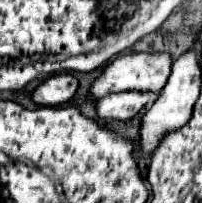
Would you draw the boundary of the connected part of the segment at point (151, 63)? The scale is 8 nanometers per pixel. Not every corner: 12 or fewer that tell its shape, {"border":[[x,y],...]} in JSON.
{"border":[[169,53],[115,57],[91,85],[101,99],[117,91],[161,91]]}

